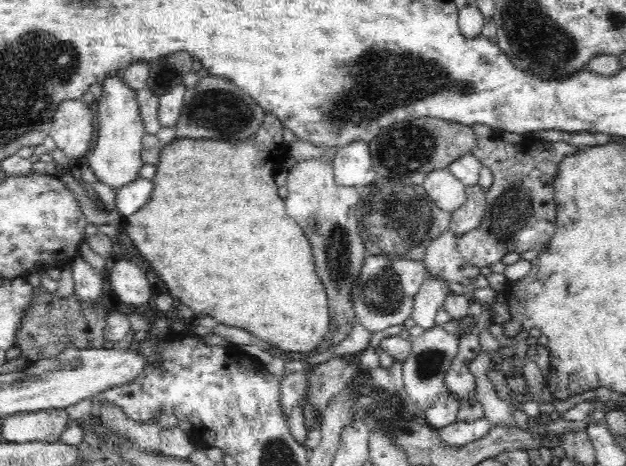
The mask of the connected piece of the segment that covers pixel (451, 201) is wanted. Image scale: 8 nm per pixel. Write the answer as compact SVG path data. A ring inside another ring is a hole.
M448 168L430 170L423 181L423 186L433 205L450 215L462 207L466 199L466 186L458 181Z

